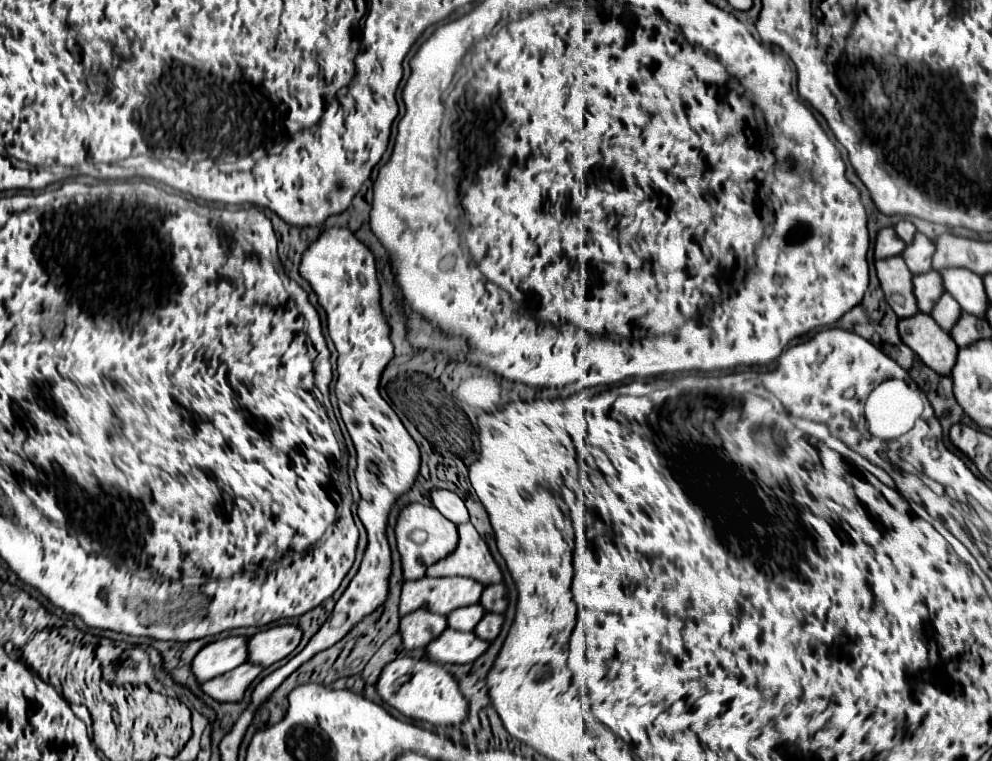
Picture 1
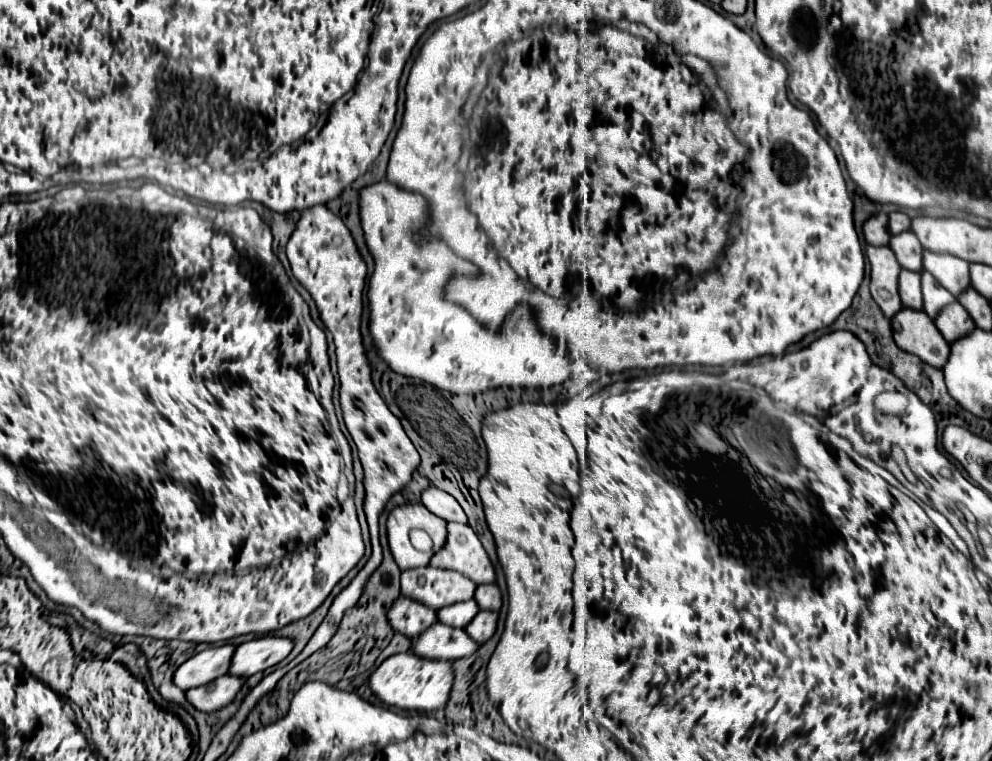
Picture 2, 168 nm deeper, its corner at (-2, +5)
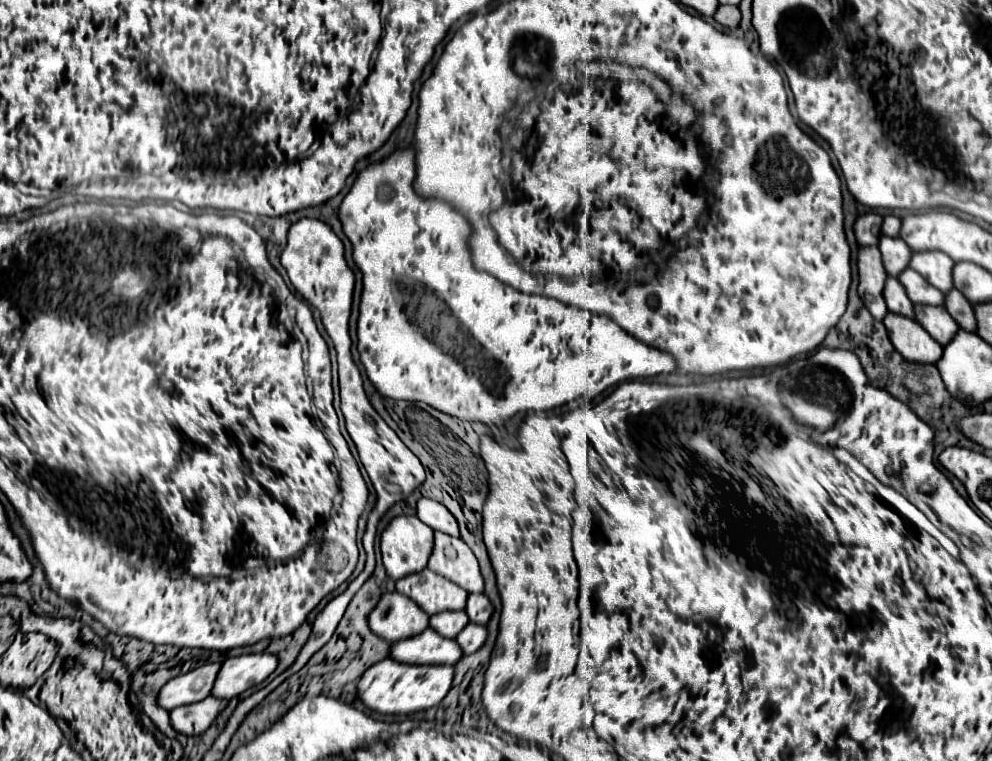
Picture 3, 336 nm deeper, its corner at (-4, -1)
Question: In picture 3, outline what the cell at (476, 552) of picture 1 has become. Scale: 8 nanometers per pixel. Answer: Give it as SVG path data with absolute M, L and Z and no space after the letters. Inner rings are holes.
M435 532L433 552L427 568L449 578L453 584L465 588L467 592L483 592L483 576L479 572L477 558L459 538Z

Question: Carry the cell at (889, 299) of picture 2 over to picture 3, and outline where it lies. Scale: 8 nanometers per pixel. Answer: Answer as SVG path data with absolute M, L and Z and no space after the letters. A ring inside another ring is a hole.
M877 246L859 248L857 252L857 268L859 268L859 296L865 308L871 312L875 320L883 320L887 314L885 300L883 300L883 286L887 272L881 262L881 252Z

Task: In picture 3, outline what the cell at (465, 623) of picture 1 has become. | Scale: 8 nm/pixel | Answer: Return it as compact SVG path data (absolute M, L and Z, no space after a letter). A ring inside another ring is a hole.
M439 612L437 616L429 618L429 628L445 638L455 638L467 624L469 618L465 616L465 612Z

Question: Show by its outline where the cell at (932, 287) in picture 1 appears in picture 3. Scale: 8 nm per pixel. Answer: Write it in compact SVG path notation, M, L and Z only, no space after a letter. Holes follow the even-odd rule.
M889 276L885 280L885 304L887 304L887 310L893 312L893 314L901 314L901 316L907 316L907 318L913 318L913 302L909 302L903 286L899 284L897 278Z

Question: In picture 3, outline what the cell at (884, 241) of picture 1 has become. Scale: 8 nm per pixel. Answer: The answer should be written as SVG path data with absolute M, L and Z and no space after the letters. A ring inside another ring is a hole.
M863 214L853 224L853 234L859 242L859 246L877 246L881 236L881 216L879 214Z

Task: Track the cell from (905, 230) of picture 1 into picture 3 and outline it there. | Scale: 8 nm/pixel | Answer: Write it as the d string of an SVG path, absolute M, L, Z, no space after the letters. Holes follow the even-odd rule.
M889 214L889 216L885 216L885 218L883 218L881 232L883 232L885 236L899 236L899 228L901 228L901 220L899 220L897 216Z

